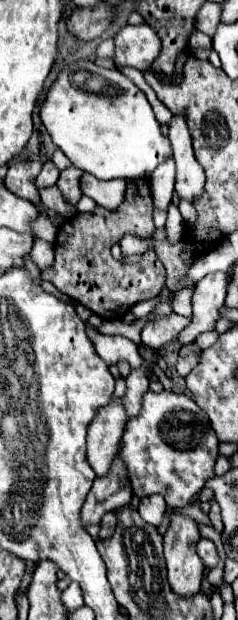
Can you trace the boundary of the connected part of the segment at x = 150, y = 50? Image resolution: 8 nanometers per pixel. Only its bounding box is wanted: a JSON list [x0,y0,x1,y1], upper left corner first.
[115,23,161,71]

